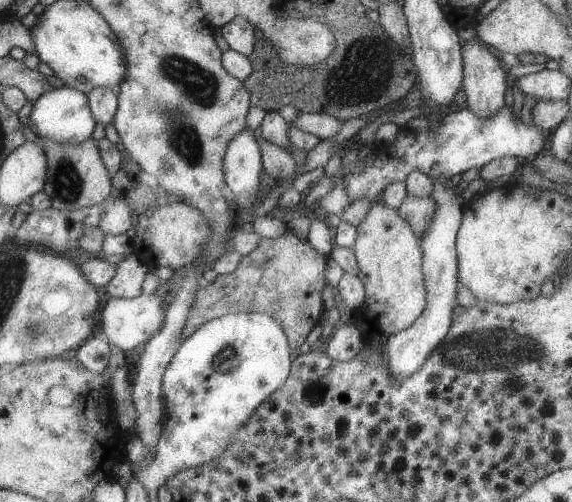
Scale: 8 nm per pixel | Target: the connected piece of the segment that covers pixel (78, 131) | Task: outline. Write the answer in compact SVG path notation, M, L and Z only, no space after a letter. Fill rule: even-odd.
M62 87L46 92L34 101L28 124L38 140L77 144L91 137L96 123L89 110L87 97L82 92Z

